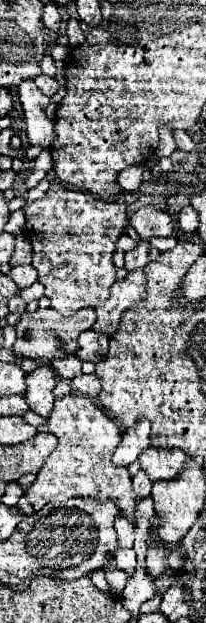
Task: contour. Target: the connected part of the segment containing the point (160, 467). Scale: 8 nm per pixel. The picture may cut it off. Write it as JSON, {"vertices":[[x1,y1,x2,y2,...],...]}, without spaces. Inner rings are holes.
{"vertices":[[147,447,139,457,141,469,151,477,151,481,173,479,175,473,181,471,185,459,189,457,181,453,181,449,169,449,169,447,159,447,159,449]]}

